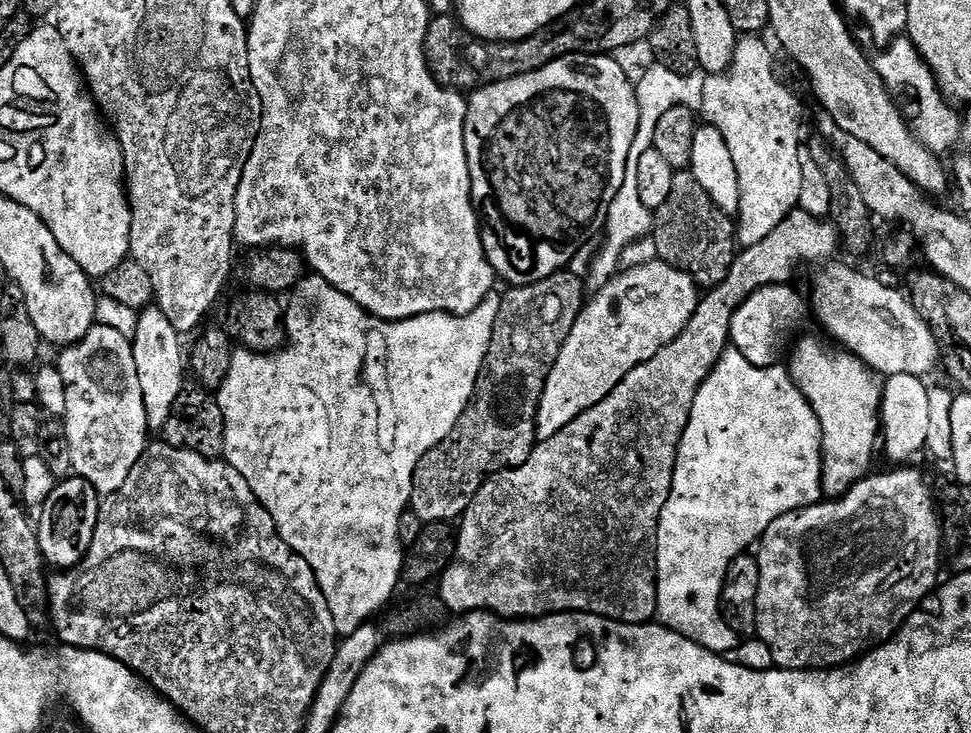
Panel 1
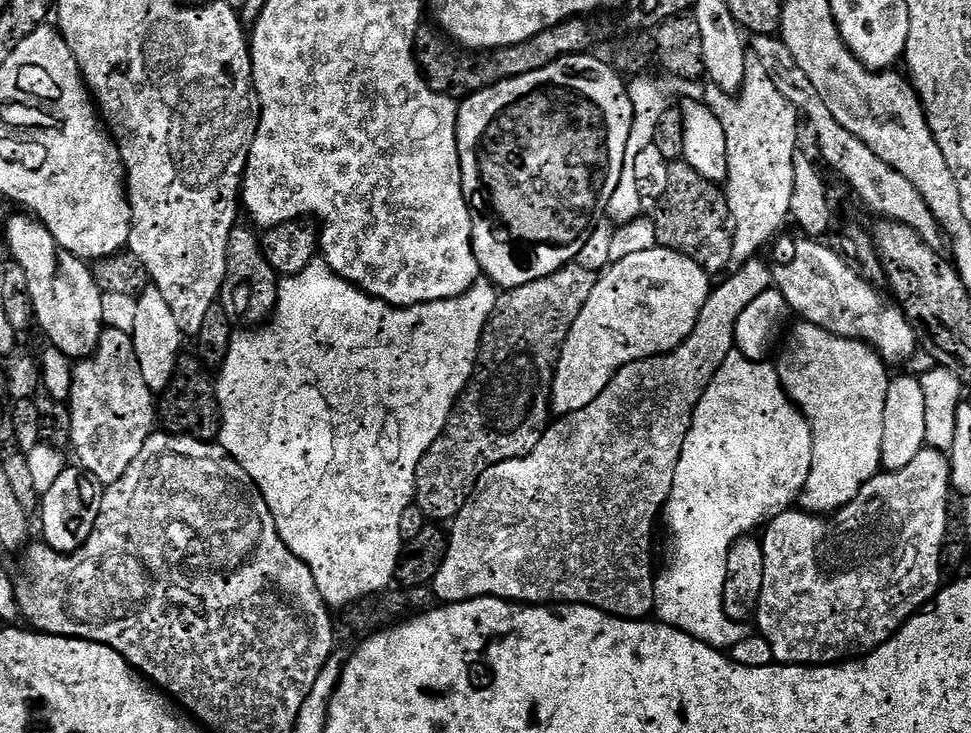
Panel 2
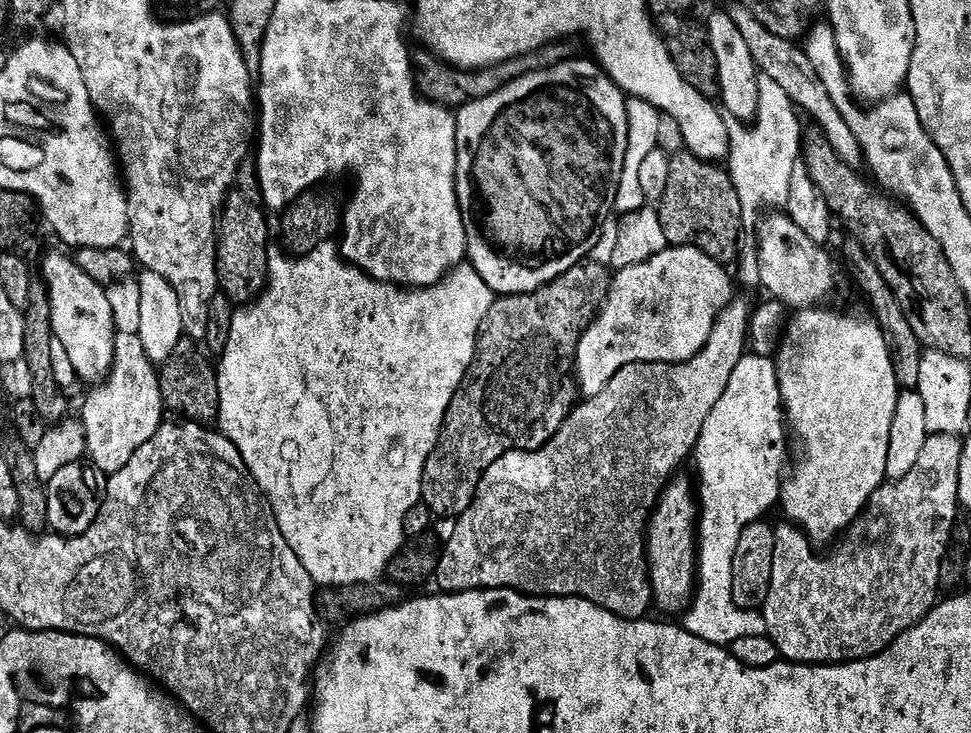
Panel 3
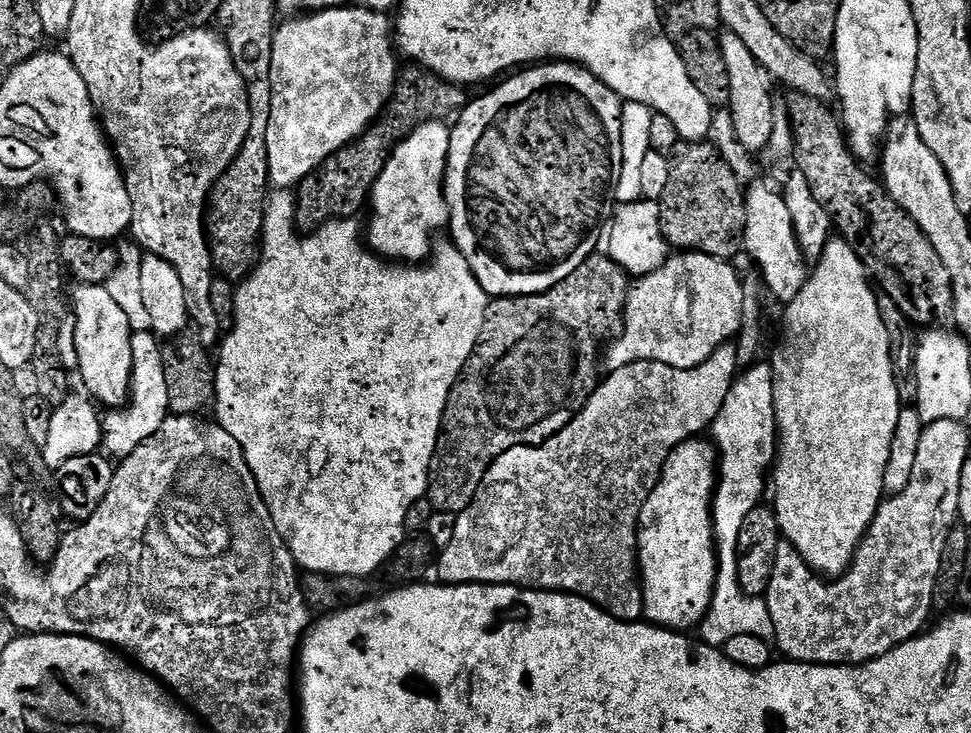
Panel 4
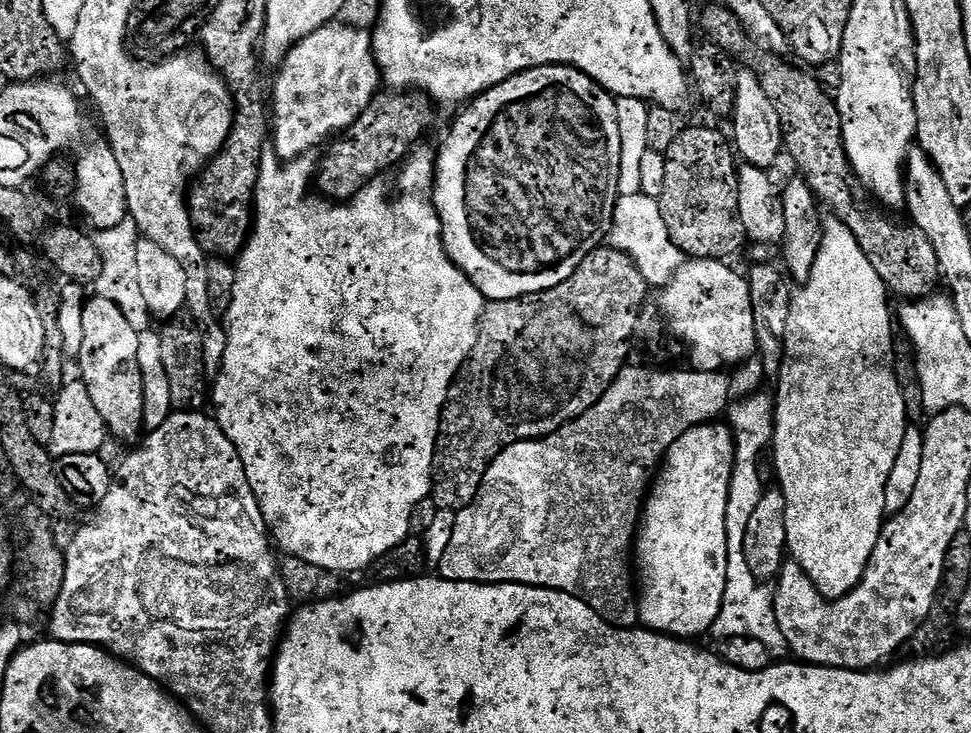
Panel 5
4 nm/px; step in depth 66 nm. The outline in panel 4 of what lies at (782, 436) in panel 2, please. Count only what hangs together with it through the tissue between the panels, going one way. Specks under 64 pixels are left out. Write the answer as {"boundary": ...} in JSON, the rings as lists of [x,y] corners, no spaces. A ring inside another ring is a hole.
{"boundary":[[[757,362],[741,371],[732,381],[730,394],[722,402],[722,410],[710,429],[718,453],[718,483],[712,501],[712,528],[716,531],[716,585],[712,605],[698,625],[698,636],[705,644],[723,649],[730,638],[738,634],[754,634],[771,641],[774,637],[774,622],[770,618],[767,599],[748,596],[738,580],[738,534],[742,534],[742,522],[750,510],[761,507],[764,496],[764,475],[769,475],[778,456],[778,433],[774,414],[774,386],[772,366]]]}

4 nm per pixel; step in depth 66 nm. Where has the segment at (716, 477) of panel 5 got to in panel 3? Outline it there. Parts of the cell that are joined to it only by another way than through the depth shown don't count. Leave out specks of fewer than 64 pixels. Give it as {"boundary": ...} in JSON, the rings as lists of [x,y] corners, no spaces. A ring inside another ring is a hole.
{"boundary":[[[683,474],[668,481],[668,487],[660,495],[652,519],[648,521],[648,571],[652,578],[652,598],[657,609],[683,614],[688,611],[692,597],[696,595],[698,579],[698,496],[694,484]]]}

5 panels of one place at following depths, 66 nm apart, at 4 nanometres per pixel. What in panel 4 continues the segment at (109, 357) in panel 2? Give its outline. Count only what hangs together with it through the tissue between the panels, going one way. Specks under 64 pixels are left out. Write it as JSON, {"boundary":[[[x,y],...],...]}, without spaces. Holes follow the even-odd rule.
{"boundary":[[[151,331],[133,332],[132,390],[127,404],[119,410],[109,411],[107,415],[102,420],[102,448],[112,458],[134,454],[138,446],[158,434],[162,422],[170,415],[162,344]]]}

